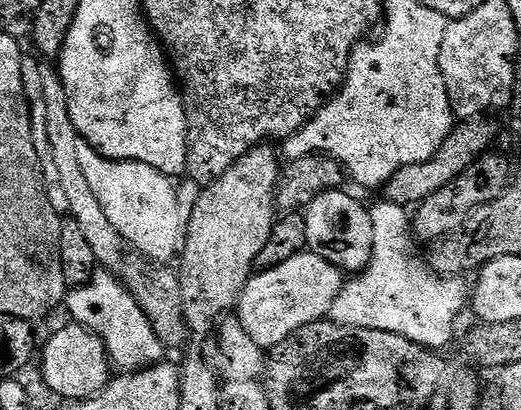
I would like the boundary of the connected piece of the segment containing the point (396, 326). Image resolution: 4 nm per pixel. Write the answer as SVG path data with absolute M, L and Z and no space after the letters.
M380 201L374 207L368 208L372 227L372 255L369 266L356 277L350 278L345 288L339 293L331 312L332 322L342 323L348 327L366 327L367 329L383 329L387 333L395 333L417 343L420 347L441 349L453 339L453 326L461 315L461 310L467 307L467 287L464 287L457 277L442 277L431 270L417 255L409 252L411 240L411 219L406 208L398 203Z

